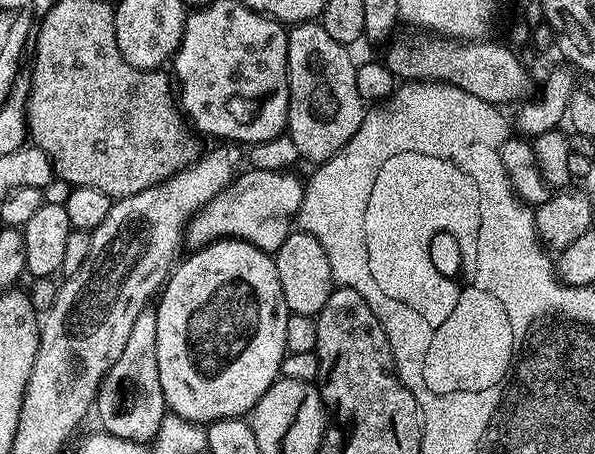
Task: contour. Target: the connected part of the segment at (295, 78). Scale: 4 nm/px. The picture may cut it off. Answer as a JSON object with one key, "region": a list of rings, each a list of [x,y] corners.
{"region":[[[302,21],[288,30],[289,124],[287,136],[297,148],[298,158],[312,163],[331,159],[359,131],[367,112],[356,82],[358,62],[346,46],[335,43],[316,21]]]}

